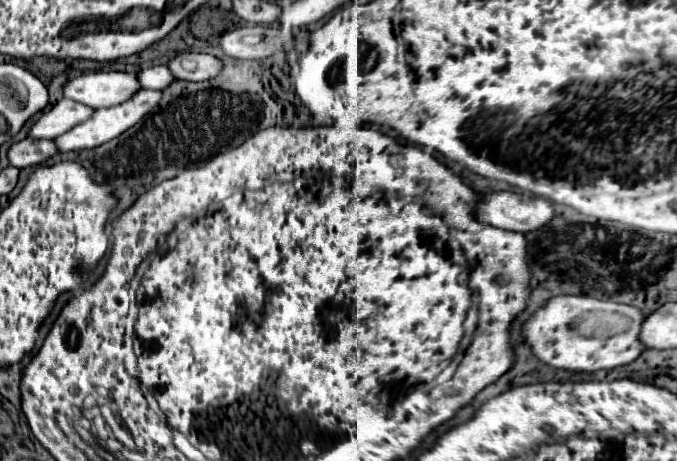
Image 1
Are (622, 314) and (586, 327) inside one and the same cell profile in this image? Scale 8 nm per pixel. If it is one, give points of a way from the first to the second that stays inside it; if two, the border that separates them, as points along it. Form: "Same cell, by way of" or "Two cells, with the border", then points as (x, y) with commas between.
Same cell, by way of (604, 318)

